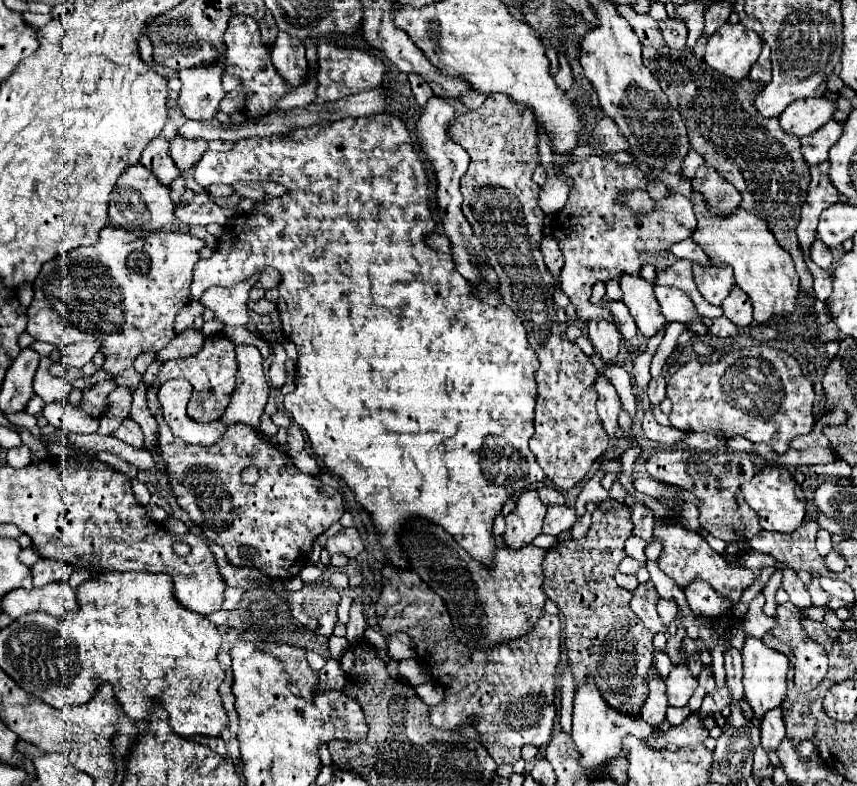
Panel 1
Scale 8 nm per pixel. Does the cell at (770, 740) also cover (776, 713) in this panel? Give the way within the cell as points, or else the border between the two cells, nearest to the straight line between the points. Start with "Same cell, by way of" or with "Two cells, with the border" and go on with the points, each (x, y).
Same cell, by way of (777, 732), (774, 721)

